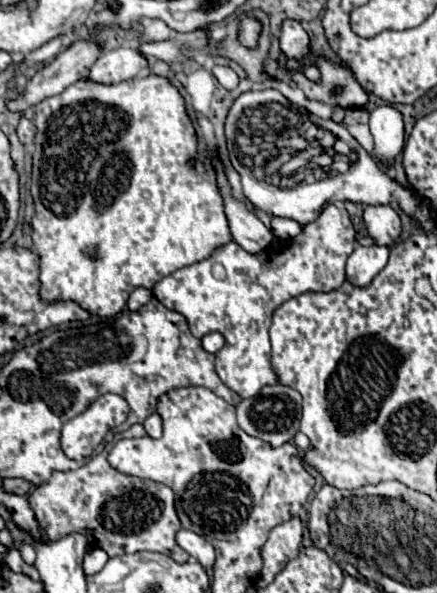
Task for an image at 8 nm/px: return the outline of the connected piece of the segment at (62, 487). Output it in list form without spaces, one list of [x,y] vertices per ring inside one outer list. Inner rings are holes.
[[[98,455],[76,471],[54,471],[52,479],[46,485],[36,487],[28,497],[36,519],[48,533],[50,541],[58,541],[68,533],[78,531],[88,535],[90,541],[110,557],[136,551],[156,551],[170,555],[178,563],[190,559],[190,555],[176,543],[176,533],[182,525],[174,511],[172,489],[156,481],[124,475],[112,469],[108,459],[98,459]]]

